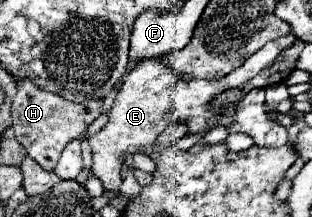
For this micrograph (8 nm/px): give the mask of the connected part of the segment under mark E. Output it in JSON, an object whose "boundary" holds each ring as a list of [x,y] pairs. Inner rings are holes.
{"boundary":[[[286,34],[278,40],[268,42],[262,50],[254,52],[250,58],[246,58],[246,62],[236,68],[234,72],[230,72],[228,76],[222,76],[220,80],[202,80],[202,78],[194,78],[194,76],[178,76],[168,64],[164,64],[162,58],[146,58],[142,62],[138,62],[132,72],[126,76],[122,88],[118,90],[116,98],[114,98],[114,106],[108,114],[108,124],[96,132],[94,136],[90,136],[90,148],[92,148],[92,174],[96,178],[100,178],[100,182],[104,184],[104,188],[108,192],[116,192],[122,184],[122,176],[120,176],[120,166],[122,166],[122,154],[128,152],[130,146],[152,146],[158,138],[158,134],[164,132],[166,126],[170,124],[186,124],[188,132],[186,134],[200,134],[210,130],[210,124],[214,122],[212,128],[218,126],[230,126],[236,118],[236,110],[240,102],[232,102],[220,108],[210,108],[210,100],[230,88],[242,88],[250,78],[254,78],[260,70],[264,70],[266,66],[274,64],[274,60],[278,58],[278,54],[286,48],[290,48],[296,42],[294,34]]]}

